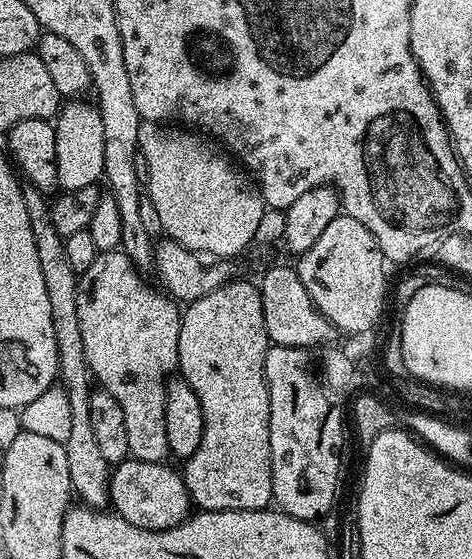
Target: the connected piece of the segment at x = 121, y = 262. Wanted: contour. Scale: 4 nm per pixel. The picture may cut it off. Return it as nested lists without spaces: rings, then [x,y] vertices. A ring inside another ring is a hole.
[[[99,252],[96,262],[92,262],[92,266],[77,277],[76,311],[89,373],[97,383],[98,380],[102,383],[99,384],[101,391],[112,394],[112,398],[120,402],[120,410],[124,410],[130,456],[143,464],[161,464],[170,456],[168,430],[164,430],[164,402],[166,379],[178,367],[182,312],[169,295],[163,294],[157,287],[154,289],[142,276],[145,275],[127,258],[125,252]]]

